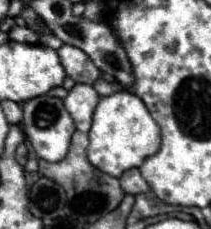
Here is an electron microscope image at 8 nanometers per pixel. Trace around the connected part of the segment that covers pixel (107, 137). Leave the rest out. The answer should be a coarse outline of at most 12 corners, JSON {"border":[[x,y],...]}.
{"border":[[128,91],[100,99],[88,161],[112,177],[160,149],[160,127]]}

